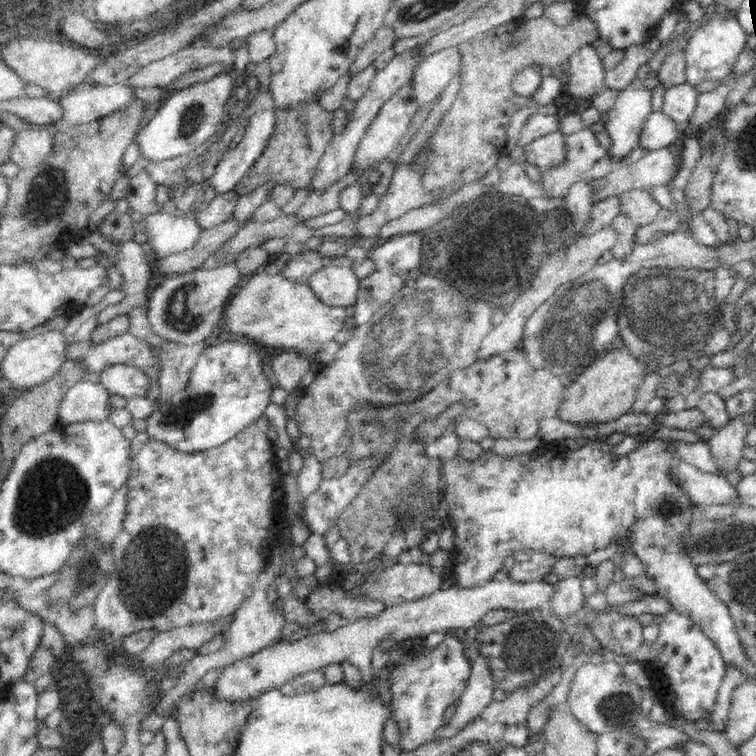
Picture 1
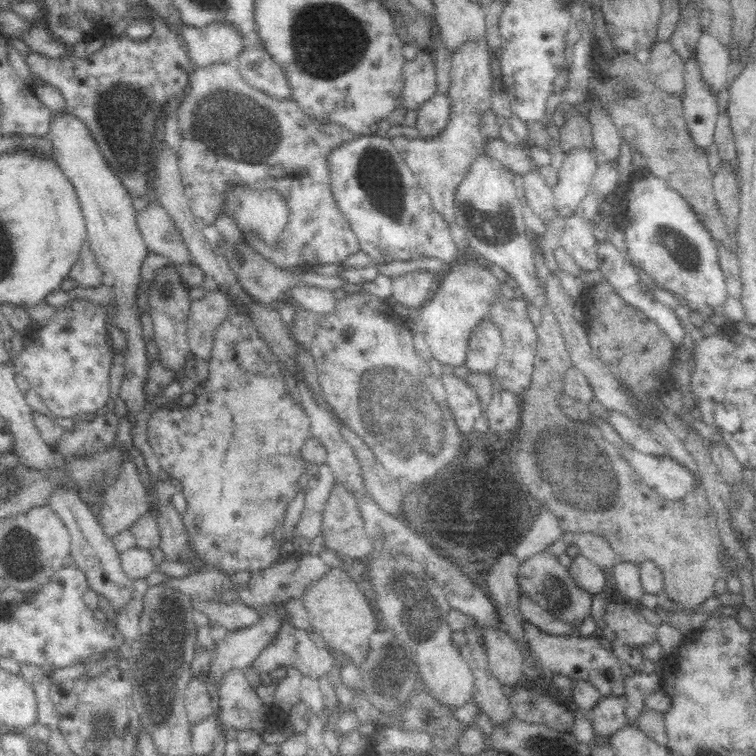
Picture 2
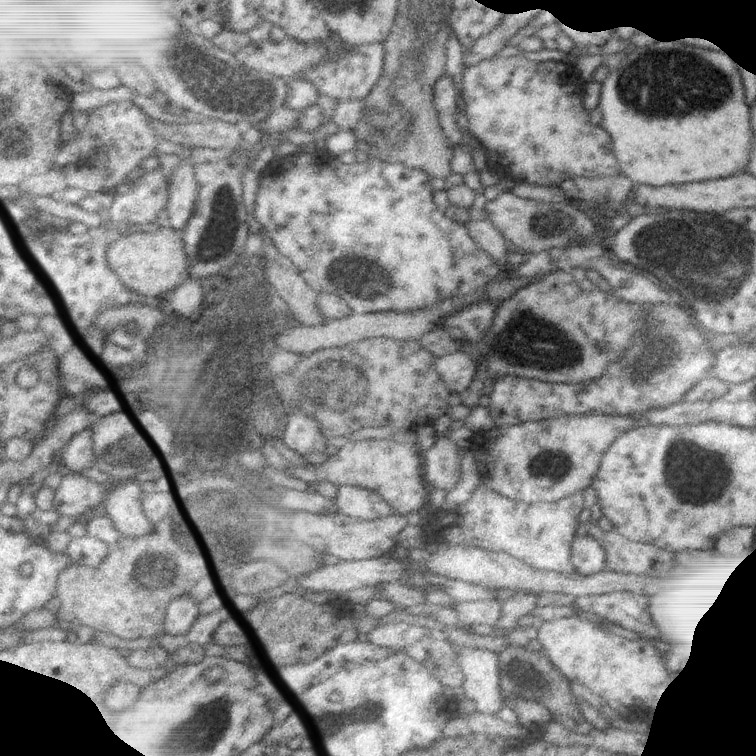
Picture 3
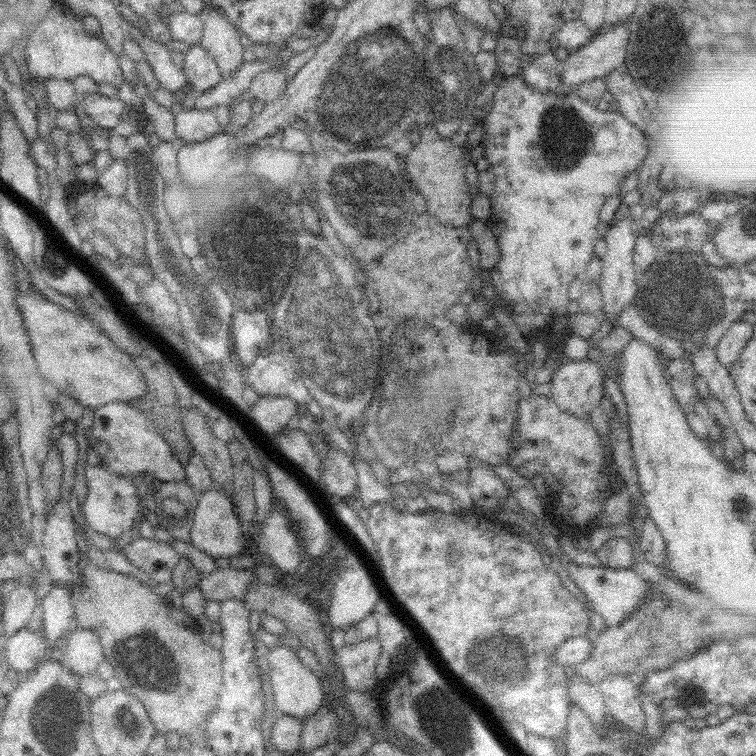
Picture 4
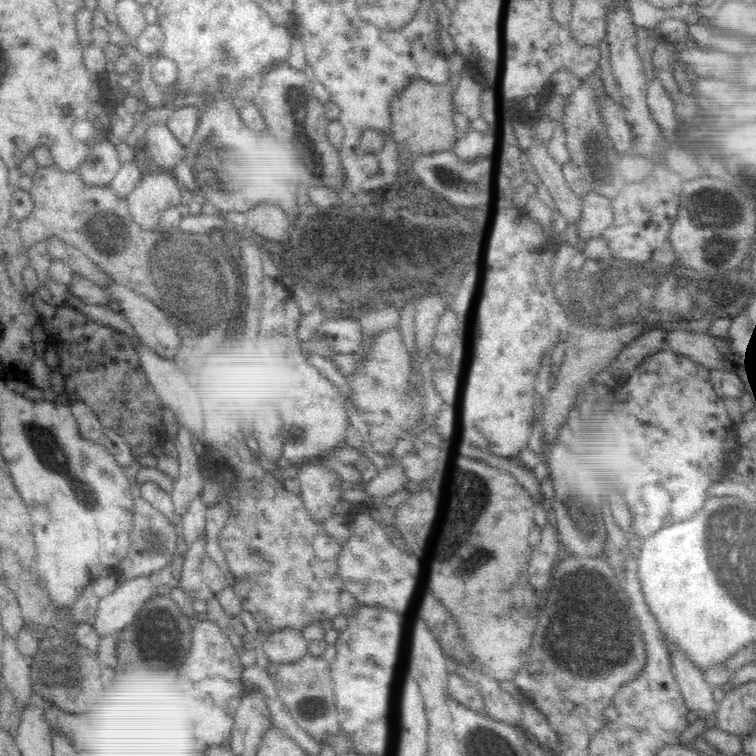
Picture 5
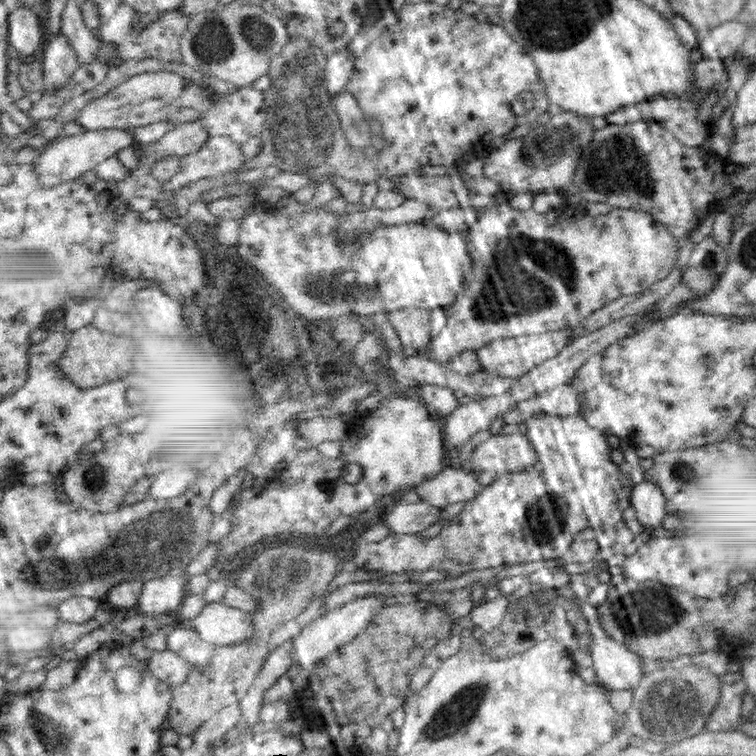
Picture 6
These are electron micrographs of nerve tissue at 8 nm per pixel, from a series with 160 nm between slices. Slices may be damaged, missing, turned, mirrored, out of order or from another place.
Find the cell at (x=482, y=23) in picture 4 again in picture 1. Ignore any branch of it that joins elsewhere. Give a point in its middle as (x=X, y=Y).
(x=728, y=446)

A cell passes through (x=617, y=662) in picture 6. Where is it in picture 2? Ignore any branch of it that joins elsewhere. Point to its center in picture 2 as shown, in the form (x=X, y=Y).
(x=576, y=172)

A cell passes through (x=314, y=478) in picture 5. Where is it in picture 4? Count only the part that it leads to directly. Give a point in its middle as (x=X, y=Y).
(x=338, y=473)

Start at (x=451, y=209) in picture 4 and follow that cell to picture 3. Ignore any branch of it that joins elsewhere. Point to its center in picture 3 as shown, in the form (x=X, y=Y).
(x=151, y=264)

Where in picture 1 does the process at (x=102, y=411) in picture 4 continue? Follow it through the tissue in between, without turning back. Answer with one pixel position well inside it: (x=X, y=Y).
(x=229, y=172)

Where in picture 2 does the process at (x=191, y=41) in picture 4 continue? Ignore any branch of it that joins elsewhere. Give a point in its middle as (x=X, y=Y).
(x=607, y=717)

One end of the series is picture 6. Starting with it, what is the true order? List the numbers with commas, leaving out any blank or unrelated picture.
6, 5, 3, 2, 1, 4

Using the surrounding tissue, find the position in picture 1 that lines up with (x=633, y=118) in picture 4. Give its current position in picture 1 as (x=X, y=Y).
(x=694, y=568)

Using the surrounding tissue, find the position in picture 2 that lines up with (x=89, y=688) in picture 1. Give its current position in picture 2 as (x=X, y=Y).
(x=124, y=38)

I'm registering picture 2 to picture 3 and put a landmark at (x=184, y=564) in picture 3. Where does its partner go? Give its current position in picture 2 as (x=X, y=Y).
(x=639, y=486)

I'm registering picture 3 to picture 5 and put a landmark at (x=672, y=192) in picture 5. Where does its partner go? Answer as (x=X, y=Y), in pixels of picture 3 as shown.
(x=307, y=33)

